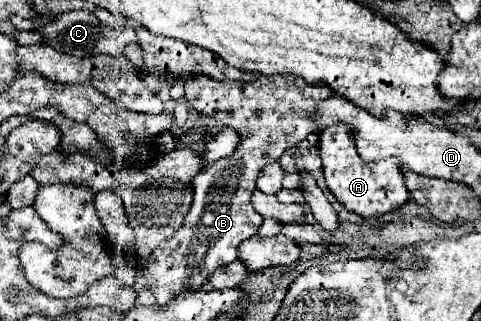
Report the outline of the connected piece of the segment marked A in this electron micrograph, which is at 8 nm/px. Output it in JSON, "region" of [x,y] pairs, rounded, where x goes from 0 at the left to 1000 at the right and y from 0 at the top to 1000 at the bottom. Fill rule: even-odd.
{"region":[[[692,389],[680,396],[663,421],[663,483],[672,502],[672,539],[680,589],[709,626],[726,657],[738,657],[755,670],[759,682],[788,676],[813,651],[825,651],[850,620],[838,539],[834,539],[834,502],[830,495],[796,495],[784,508],[763,508],[742,483],[742,458],[734,458],[734,408],[726,396]]]}

